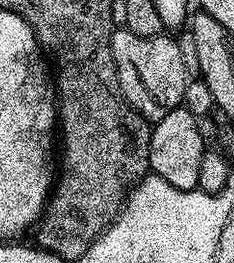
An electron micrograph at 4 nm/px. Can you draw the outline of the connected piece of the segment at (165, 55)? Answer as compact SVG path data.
M117 27L112 34L112 57L118 70L120 92L140 116L149 122L166 118L170 110L181 107L185 103L184 91L188 88L188 64L184 61L184 52L171 40L171 35L143 36L134 34L129 28Z

